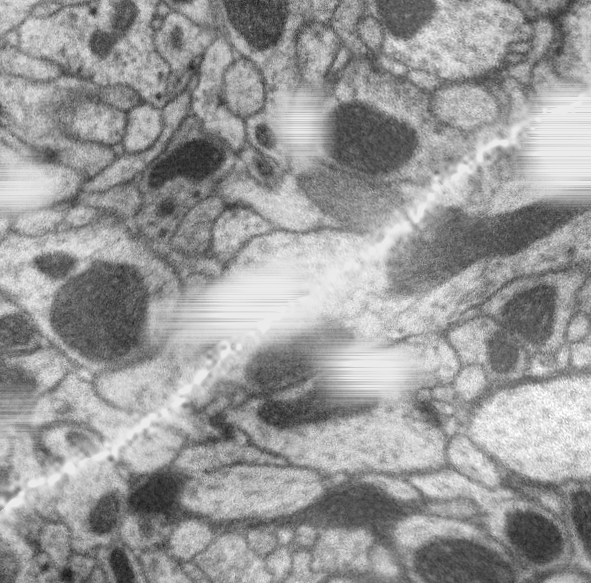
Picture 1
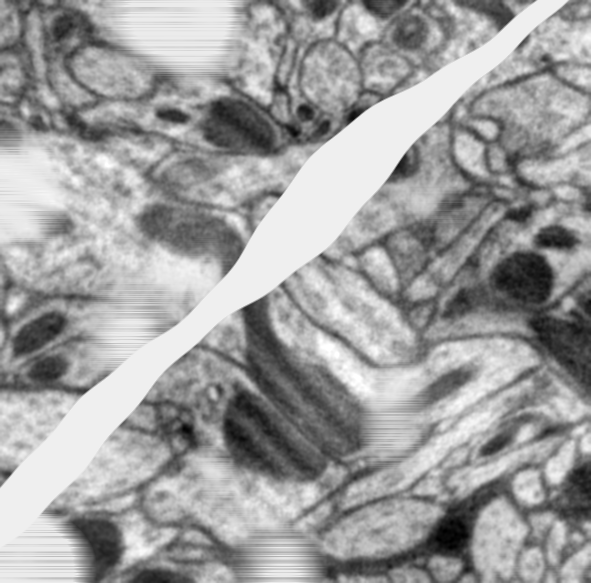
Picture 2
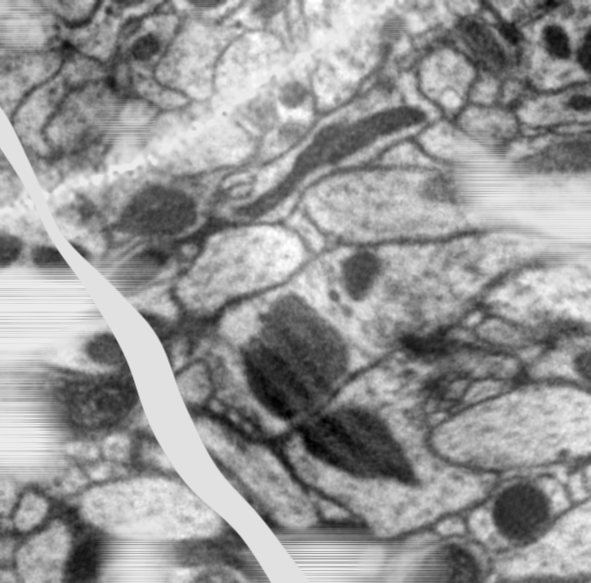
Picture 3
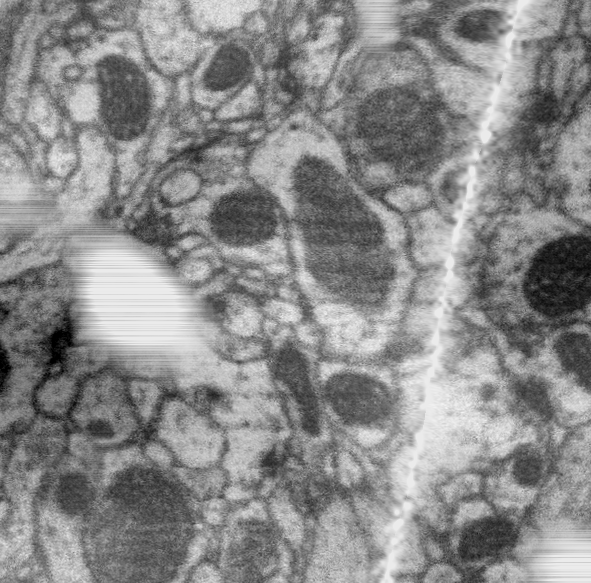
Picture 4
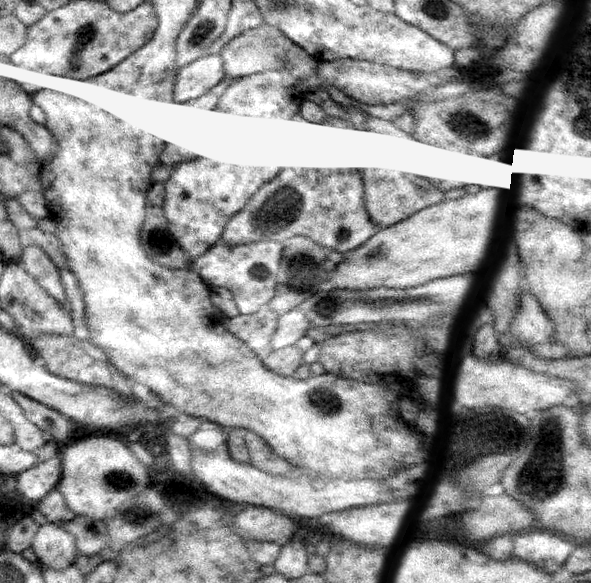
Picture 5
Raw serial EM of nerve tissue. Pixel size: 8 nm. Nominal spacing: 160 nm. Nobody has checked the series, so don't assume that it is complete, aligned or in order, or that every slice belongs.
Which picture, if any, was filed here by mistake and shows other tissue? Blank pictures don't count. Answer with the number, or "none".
4

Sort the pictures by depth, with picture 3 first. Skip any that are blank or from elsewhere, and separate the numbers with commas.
3, 2, 1, 5

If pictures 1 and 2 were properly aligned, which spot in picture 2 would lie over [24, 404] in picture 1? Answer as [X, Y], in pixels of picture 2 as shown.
[578, 383]

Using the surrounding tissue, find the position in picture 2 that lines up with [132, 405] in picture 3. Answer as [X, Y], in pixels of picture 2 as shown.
[451, 428]

